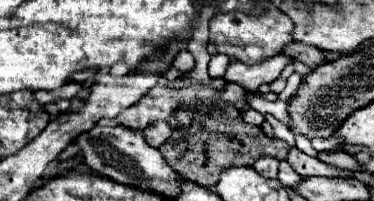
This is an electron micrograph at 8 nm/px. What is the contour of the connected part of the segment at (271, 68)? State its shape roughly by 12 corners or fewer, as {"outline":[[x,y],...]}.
{"outline":[[279,54],[248,66],[230,62],[224,78],[258,90],[294,61]]}

